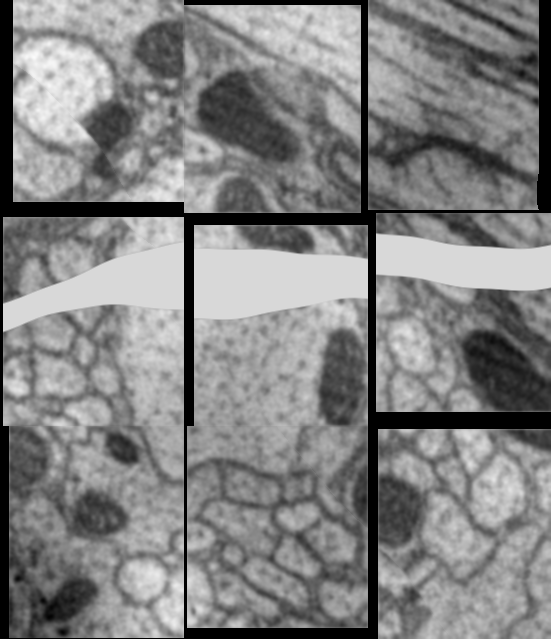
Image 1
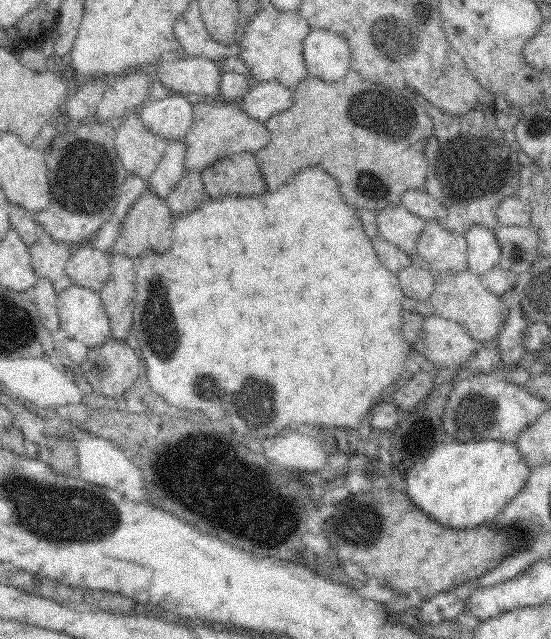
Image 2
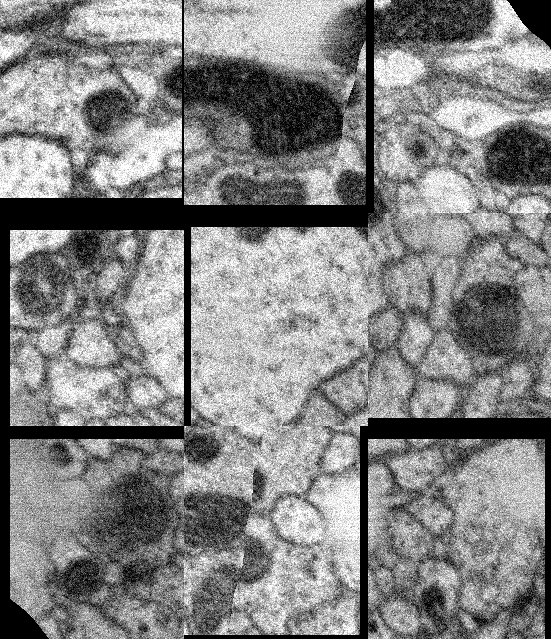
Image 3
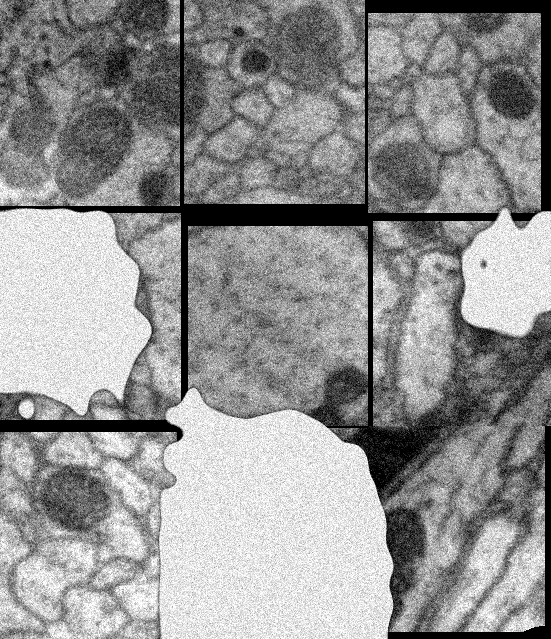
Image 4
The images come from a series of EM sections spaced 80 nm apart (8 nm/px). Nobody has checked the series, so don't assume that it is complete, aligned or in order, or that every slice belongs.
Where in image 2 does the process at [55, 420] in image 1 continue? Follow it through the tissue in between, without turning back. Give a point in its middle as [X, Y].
[424, 206]

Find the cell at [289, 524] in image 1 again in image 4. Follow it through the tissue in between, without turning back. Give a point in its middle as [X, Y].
[114, 441]

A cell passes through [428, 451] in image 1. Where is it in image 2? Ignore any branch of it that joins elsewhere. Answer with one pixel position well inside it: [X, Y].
[47, 258]

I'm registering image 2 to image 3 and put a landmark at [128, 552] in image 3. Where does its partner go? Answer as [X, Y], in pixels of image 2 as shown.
[482, 134]

